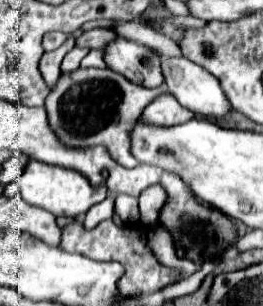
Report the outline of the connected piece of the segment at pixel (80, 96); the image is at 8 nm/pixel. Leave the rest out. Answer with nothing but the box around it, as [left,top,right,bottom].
[45,68,167,168]

